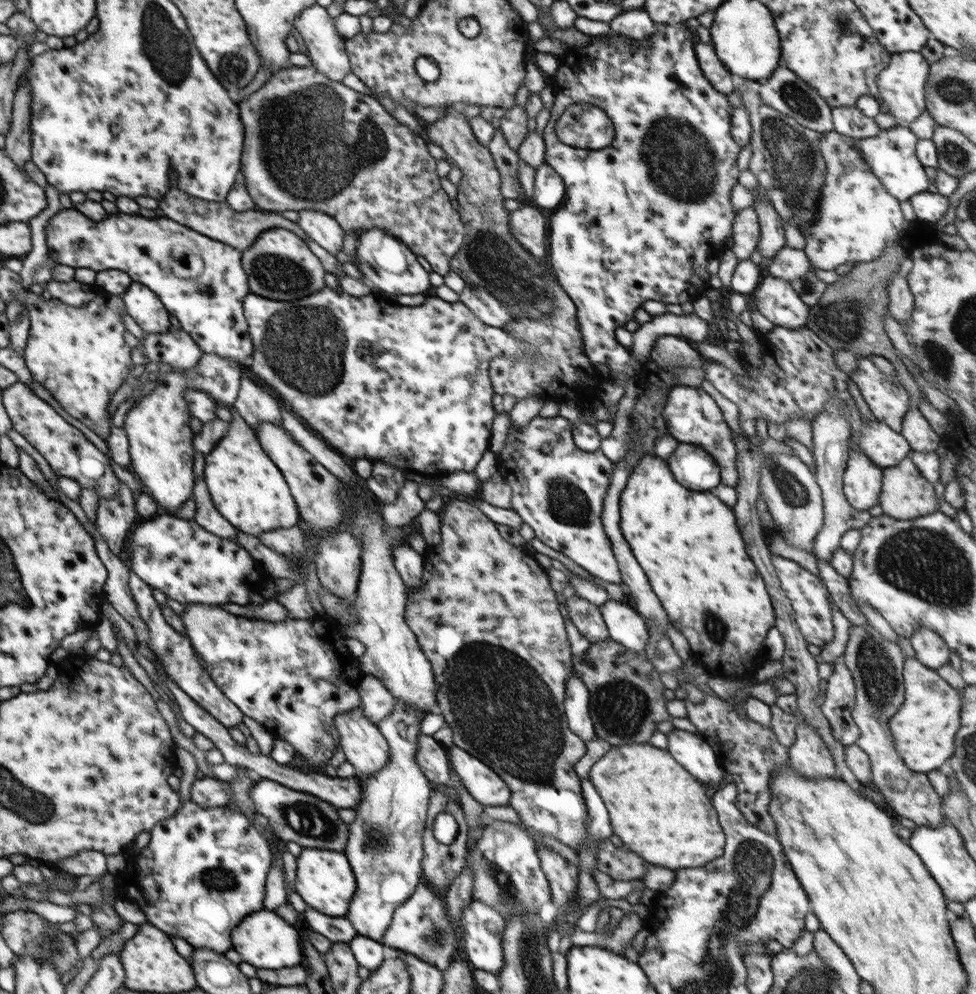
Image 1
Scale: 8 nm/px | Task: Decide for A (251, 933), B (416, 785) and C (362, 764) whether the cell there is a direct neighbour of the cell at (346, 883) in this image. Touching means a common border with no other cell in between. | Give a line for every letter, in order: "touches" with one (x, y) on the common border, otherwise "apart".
A: apart
B: touches (354, 881)
C: apart

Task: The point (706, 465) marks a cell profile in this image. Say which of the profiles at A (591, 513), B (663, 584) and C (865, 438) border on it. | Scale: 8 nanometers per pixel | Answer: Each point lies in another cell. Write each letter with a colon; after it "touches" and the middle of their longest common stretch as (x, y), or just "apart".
A: apart
B: touches (683, 485)
C: apart

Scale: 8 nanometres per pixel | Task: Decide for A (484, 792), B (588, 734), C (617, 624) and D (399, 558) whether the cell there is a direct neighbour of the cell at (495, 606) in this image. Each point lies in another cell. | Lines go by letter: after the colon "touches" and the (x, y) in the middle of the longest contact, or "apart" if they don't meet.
A: touches (489, 767)
B: touches (565, 711)
C: apart
D: touches (420, 578)

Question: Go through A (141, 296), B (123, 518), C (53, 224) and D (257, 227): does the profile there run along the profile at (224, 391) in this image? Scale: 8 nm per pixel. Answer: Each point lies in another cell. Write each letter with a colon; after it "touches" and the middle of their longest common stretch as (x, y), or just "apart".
A: apart
B: touches (136, 510)
C: touches (224, 358)
D: apart

